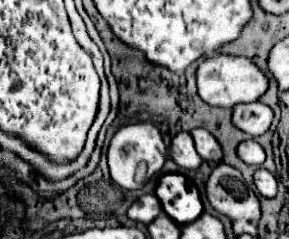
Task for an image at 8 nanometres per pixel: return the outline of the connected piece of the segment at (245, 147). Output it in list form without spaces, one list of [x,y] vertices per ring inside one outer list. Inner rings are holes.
[[[253,139],[243,141],[243,143],[239,145],[237,153],[239,153],[239,157],[241,157],[245,163],[249,163],[249,165],[261,165],[261,163],[265,161],[265,151],[263,151],[263,147],[261,147],[257,141],[253,141]]]

